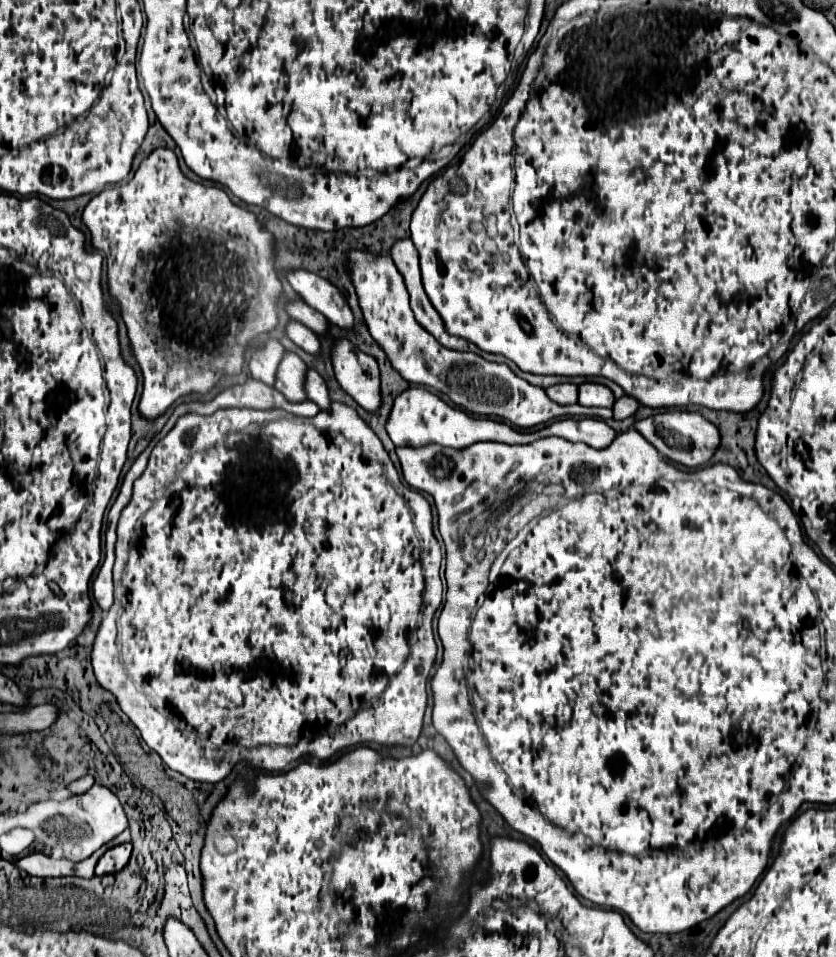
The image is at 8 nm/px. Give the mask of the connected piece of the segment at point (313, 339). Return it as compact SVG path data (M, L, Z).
M291 322L287 326L287 336L297 344L301 346L305 352L313 354L313 356L319 356L321 354L321 340L315 332L311 332L307 326L303 326L301 322Z

